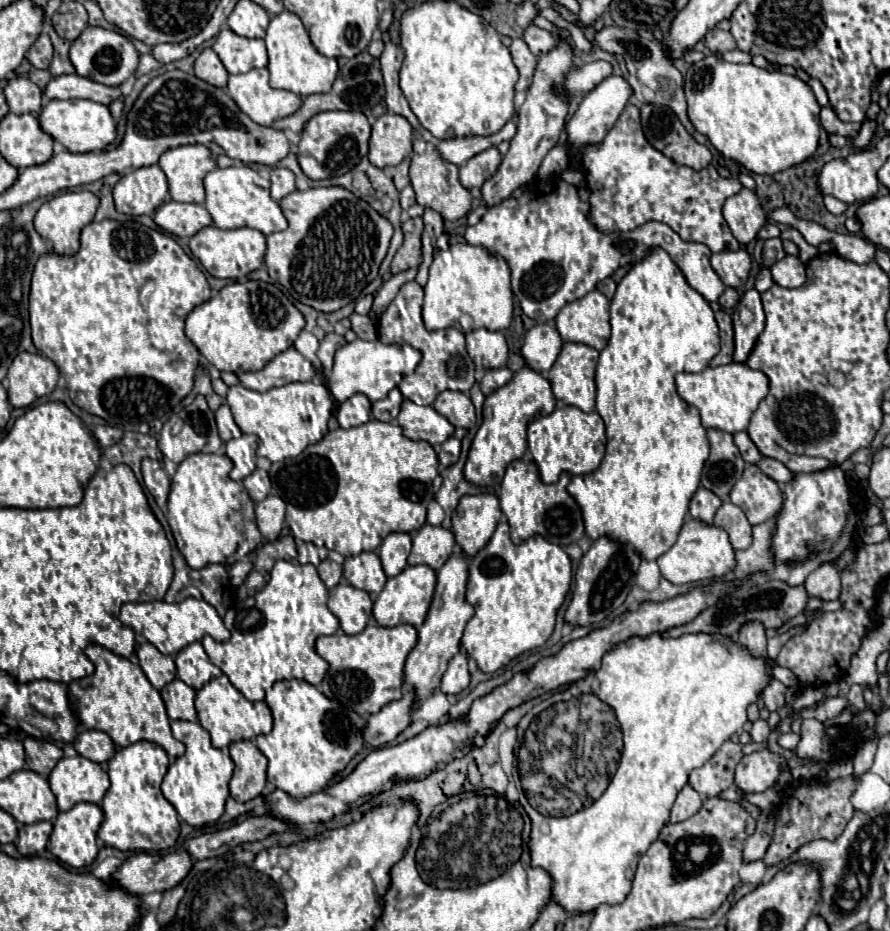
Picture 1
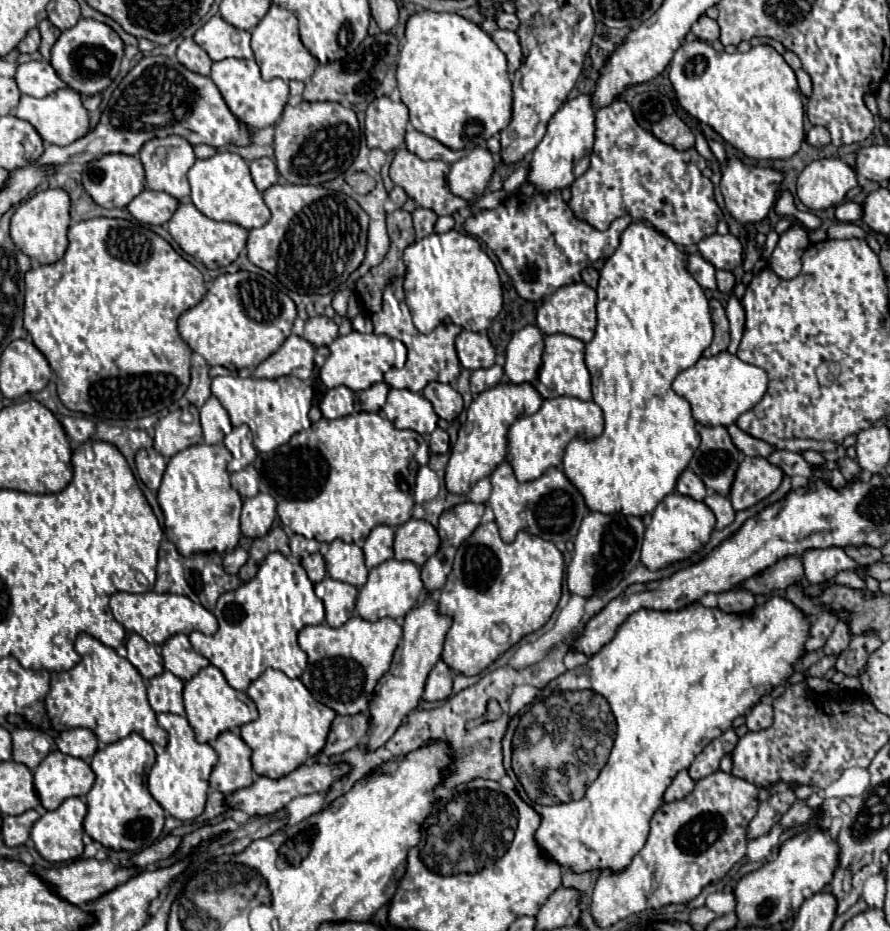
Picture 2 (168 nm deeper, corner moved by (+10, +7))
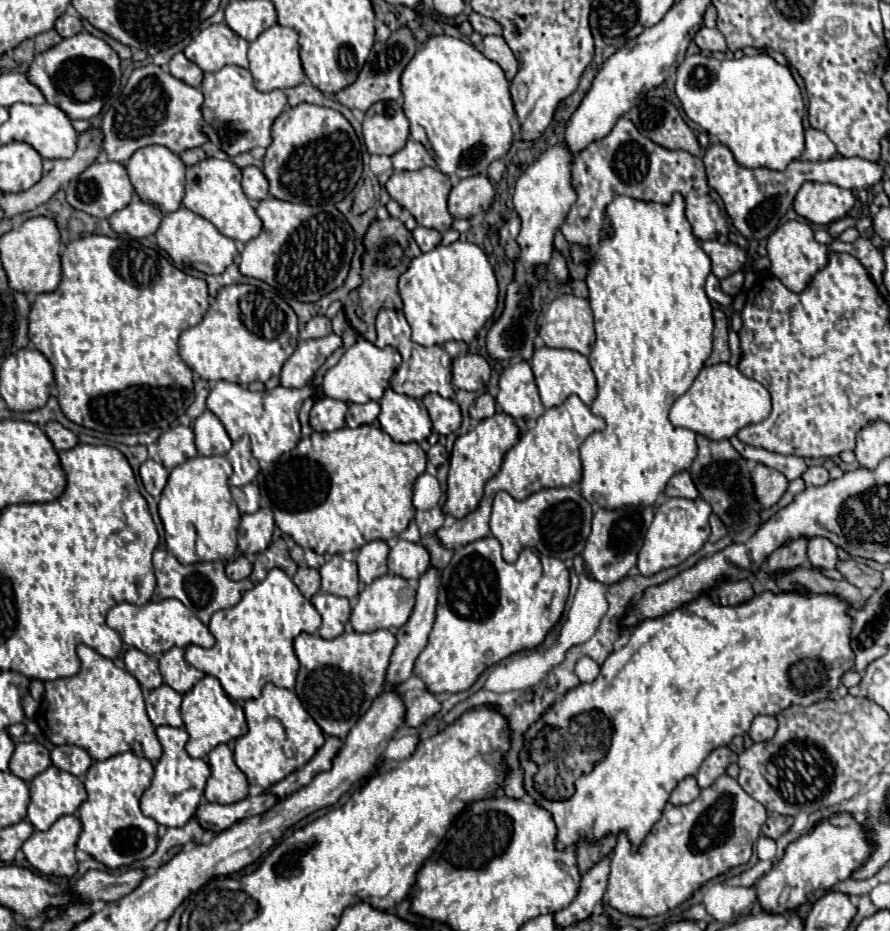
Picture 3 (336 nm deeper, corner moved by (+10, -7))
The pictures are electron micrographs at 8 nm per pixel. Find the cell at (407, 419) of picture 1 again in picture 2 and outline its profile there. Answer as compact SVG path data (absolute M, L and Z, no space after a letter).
M390 390L386 406L384 406L386 418L396 428L408 428L418 434L430 434L438 426L438 416L434 414L434 408L422 394L410 392L410 390Z

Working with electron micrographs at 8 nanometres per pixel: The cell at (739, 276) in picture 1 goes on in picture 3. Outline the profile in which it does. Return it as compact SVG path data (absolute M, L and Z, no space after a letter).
M704 240L702 248L712 260L712 274L720 280L738 272L746 264L746 250L742 250L738 244L720 244L718 240Z

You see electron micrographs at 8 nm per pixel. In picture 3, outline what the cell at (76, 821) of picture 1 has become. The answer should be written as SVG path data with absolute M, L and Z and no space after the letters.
M62 816L58 818L50 830L46 832L34 832L22 846L22 852L26 856L26 860L40 872L46 876L58 876L58 878L72 878L74 872L78 870L78 860L74 856L76 852L76 840L82 832L82 824L76 816Z

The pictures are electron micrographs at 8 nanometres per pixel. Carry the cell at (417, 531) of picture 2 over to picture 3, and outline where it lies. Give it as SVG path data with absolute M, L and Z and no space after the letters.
M398 540L388 554L388 570L400 578L420 578L430 568L430 554L422 544Z

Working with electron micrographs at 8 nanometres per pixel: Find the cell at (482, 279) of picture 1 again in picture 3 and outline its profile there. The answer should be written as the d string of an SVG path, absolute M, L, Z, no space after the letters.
M454 242L450 246L436 246L432 252L426 252L412 260L410 268L400 276L400 296L404 302L404 314L412 328L412 340L422 346L444 344L450 340L470 342L478 334L478 330L486 324L486 320L494 314L498 302L498 284L494 270L486 258L486 254L470 242Z

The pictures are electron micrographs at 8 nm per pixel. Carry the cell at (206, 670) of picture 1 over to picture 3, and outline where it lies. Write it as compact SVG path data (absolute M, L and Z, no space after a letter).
M176 646L162 654L160 672L164 682L180 694L186 694L188 690L192 690L192 686L204 676L204 672L196 670L184 660L184 650Z

